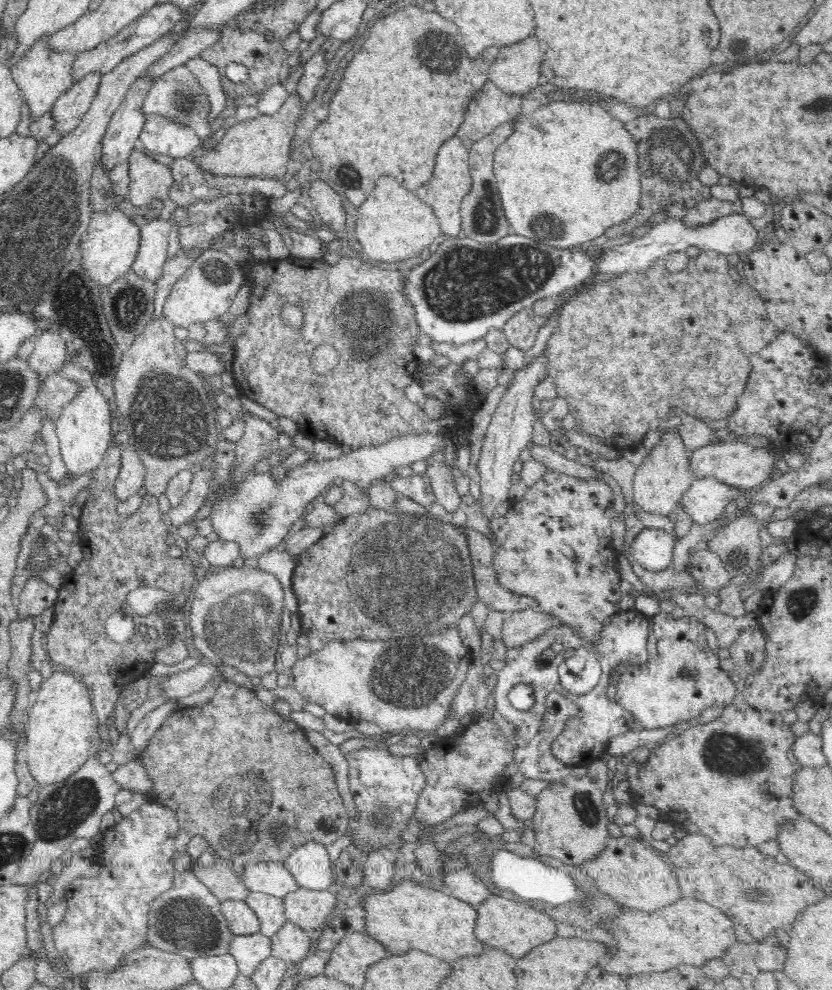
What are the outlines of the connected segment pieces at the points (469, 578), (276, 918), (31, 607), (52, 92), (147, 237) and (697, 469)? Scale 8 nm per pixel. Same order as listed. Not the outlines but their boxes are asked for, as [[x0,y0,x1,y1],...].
[[292,509,479,650],[245,891,287,937],[15,577,58,619],[10,36,75,120],[131,218,177,281],[690,439,776,492]]

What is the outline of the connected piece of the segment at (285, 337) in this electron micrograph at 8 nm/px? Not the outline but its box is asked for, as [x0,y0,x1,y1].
[231,257,456,448]

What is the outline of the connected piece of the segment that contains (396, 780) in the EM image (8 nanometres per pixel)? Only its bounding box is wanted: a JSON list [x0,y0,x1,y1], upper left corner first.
[345,749,426,852]

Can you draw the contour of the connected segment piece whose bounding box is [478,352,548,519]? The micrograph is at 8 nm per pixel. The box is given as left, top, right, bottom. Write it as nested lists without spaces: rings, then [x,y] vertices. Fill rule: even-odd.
[[[543,352],[531,364],[524,365],[511,374],[507,391],[497,404],[497,409],[488,426],[482,453],[478,464],[480,474],[482,512],[486,518],[502,517],[510,508],[509,492],[512,486],[513,466],[518,461],[522,450],[531,442],[536,419],[536,411],[532,405],[534,388],[548,376],[548,357]]]

